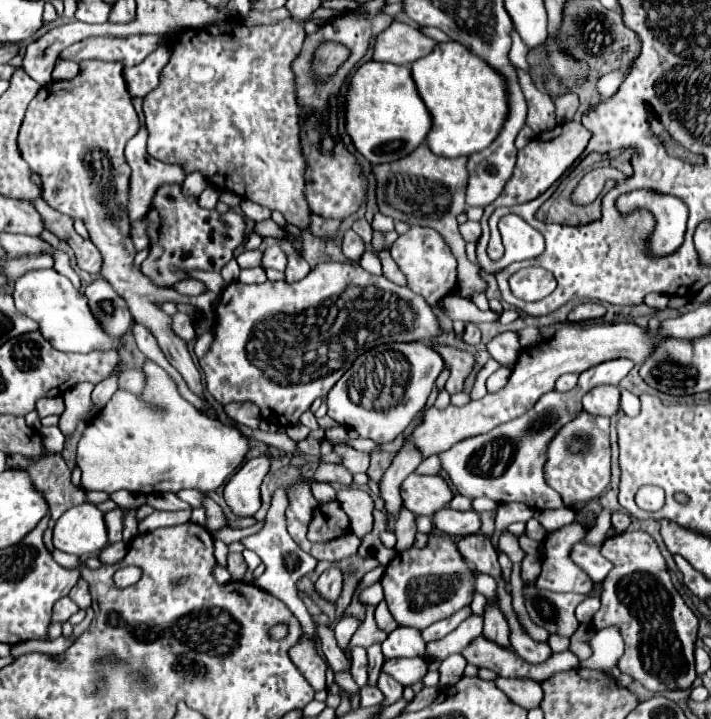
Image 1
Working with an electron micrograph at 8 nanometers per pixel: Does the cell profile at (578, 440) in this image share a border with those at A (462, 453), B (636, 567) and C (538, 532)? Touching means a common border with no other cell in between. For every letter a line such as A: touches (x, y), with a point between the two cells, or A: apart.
A: touches (545, 456)
B: apart
C: apart

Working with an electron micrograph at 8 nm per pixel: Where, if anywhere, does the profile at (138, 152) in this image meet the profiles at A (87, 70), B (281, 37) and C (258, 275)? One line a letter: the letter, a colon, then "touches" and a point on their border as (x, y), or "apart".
A: touches (129, 175)
B: touches (157, 158)
C: apart

